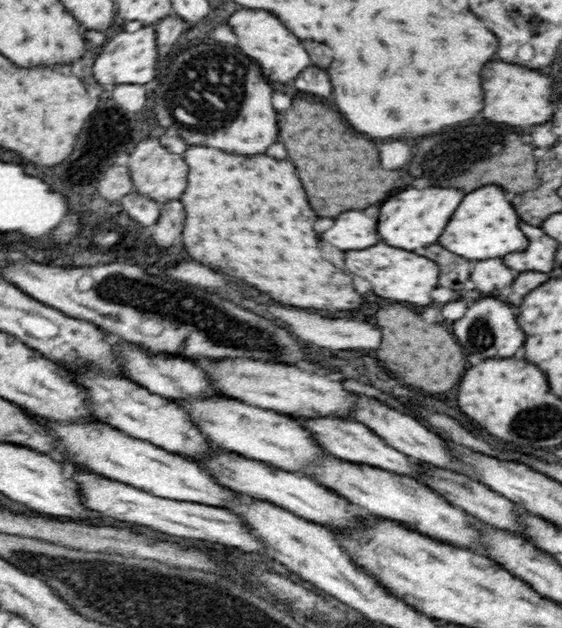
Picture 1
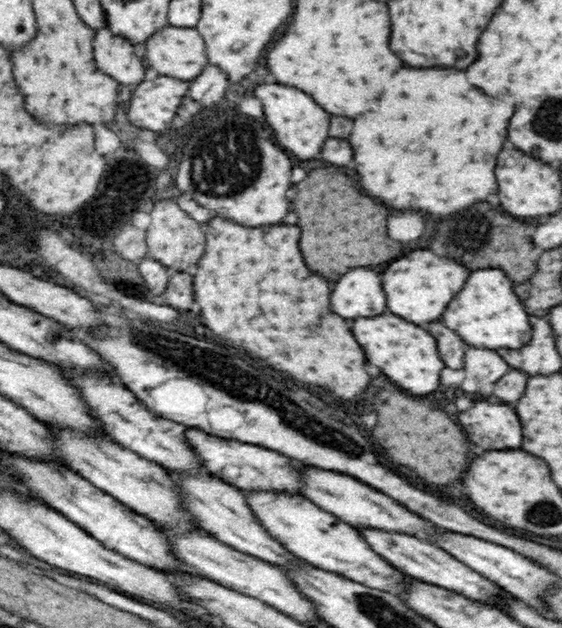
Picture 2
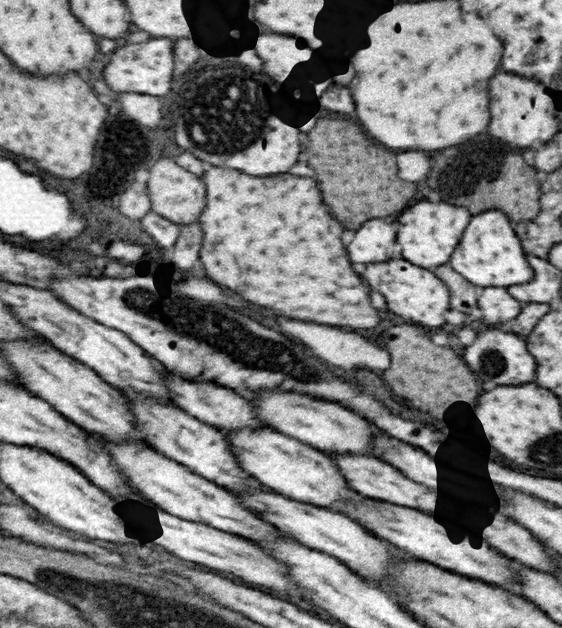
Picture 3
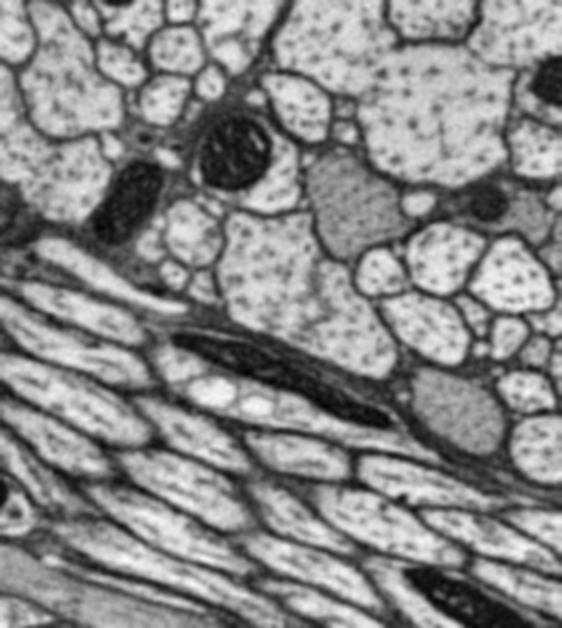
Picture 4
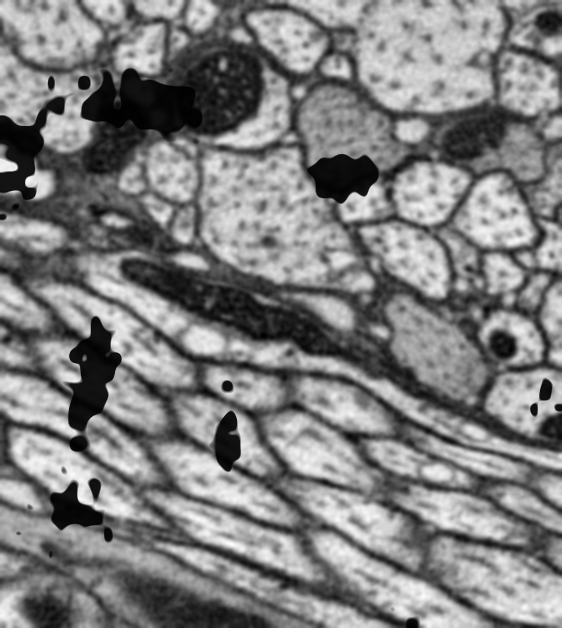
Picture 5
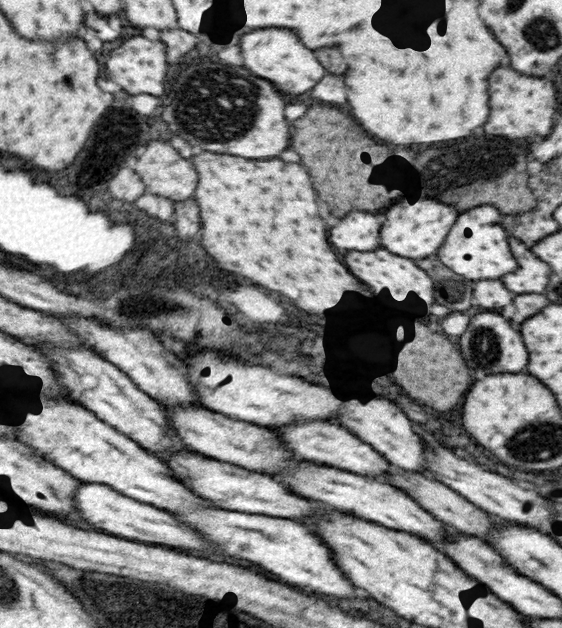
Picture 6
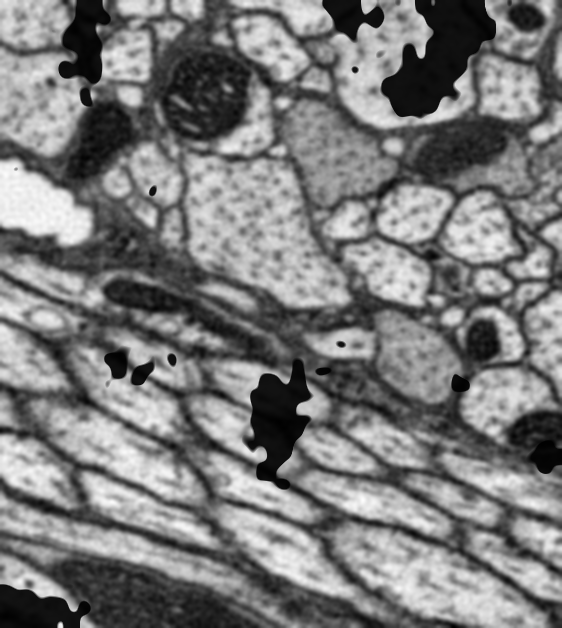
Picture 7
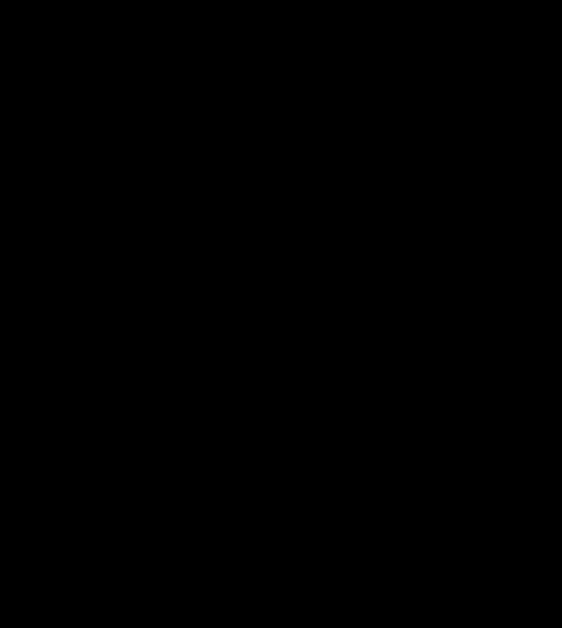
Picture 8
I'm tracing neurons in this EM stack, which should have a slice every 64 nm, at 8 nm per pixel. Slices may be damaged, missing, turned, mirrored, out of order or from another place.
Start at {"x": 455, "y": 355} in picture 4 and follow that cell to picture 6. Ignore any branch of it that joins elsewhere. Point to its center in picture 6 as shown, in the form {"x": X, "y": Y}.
{"x": 397, "y": 284}

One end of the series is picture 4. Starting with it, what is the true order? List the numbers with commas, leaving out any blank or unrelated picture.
4, 2, 5, 3, 1, 7, 6

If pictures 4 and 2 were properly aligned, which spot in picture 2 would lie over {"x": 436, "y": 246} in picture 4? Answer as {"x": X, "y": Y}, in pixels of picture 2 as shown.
{"x": 419, "y": 275}

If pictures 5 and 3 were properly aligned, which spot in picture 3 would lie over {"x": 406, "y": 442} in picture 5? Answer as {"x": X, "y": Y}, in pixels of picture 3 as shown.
{"x": 404, "y": 469}

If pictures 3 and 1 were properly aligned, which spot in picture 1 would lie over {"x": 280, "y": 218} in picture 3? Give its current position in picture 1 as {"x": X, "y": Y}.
{"x": 261, "y": 201}

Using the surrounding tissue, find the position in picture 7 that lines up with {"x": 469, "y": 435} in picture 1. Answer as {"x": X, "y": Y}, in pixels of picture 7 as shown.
{"x": 474, "y": 445}

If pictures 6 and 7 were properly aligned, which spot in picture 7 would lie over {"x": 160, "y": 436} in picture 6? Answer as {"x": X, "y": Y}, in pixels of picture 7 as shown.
{"x": 153, "y": 413}

